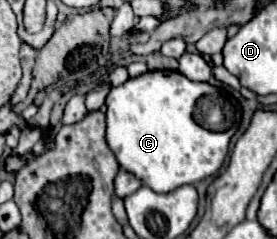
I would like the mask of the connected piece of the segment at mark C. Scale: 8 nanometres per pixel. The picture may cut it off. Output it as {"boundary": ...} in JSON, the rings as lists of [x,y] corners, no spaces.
{"boundary":[[[148,71],[140,77],[134,77],[134,79],[128,79],[124,85],[120,87],[114,87],[108,97],[106,97],[106,141],[110,145],[110,149],[114,151],[118,163],[122,169],[130,171],[132,175],[136,175],[146,187],[150,187],[152,191],[156,193],[170,193],[174,191],[176,187],[182,187],[182,185],[194,185],[206,177],[212,177],[220,171],[220,167],[224,165],[224,159],[228,155],[228,145],[230,145],[230,139],[232,135],[236,133],[236,109],[234,105],[228,101],[228,97],[214,85],[210,83],[196,83],[196,81],[190,81],[188,77],[184,77],[182,73],[178,71]]]}

